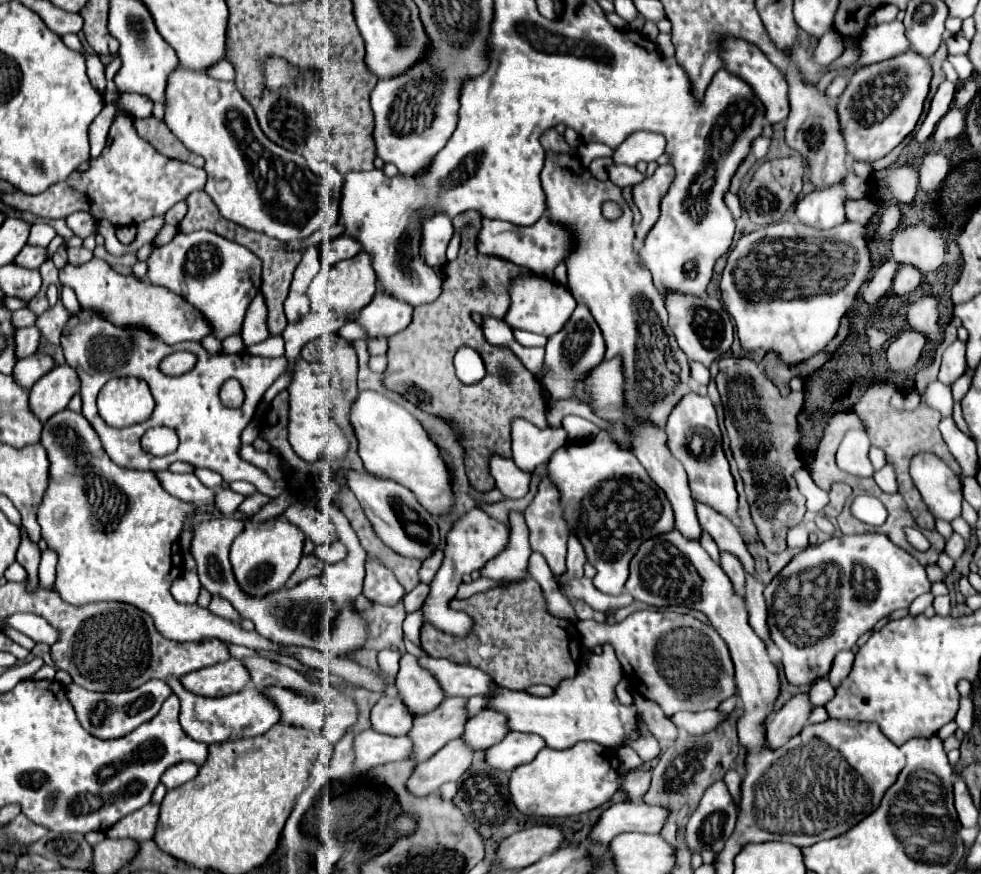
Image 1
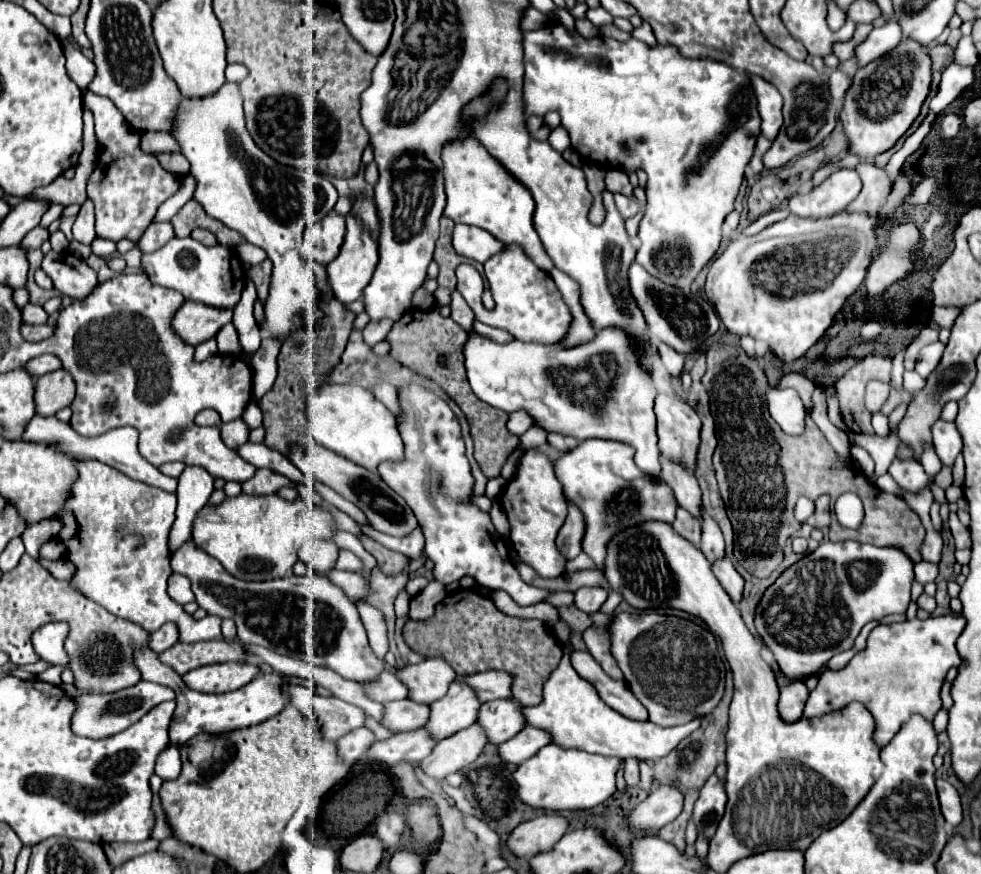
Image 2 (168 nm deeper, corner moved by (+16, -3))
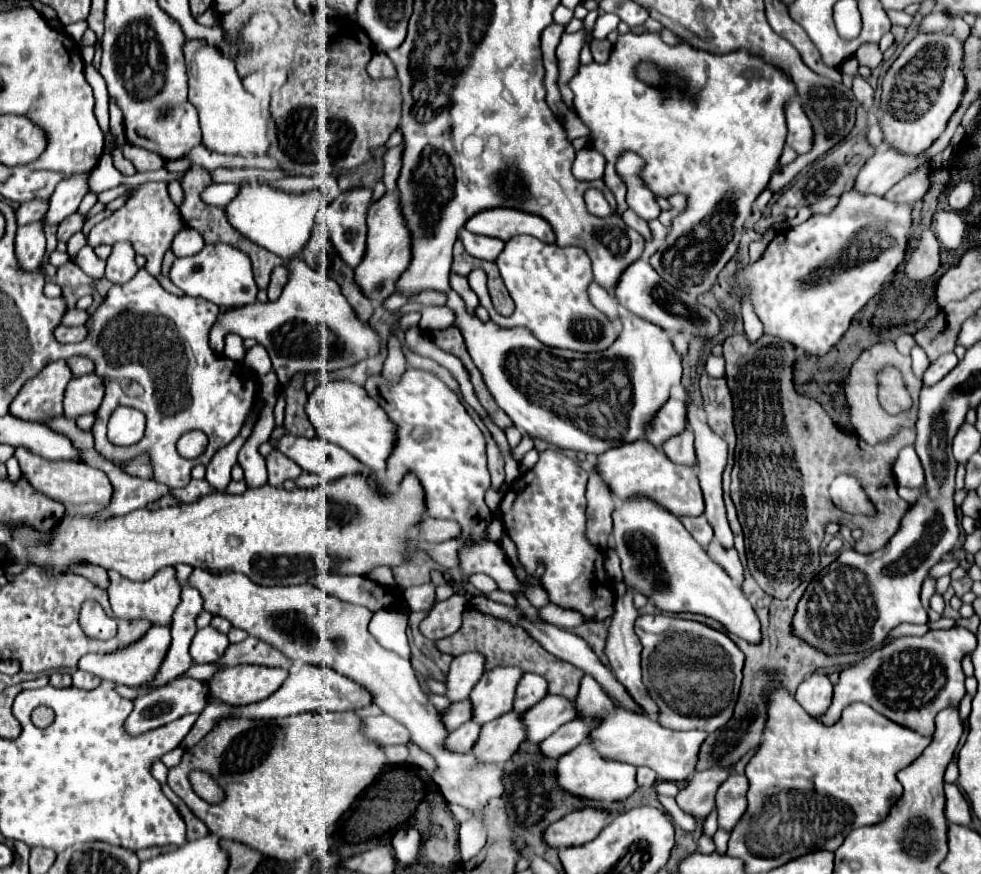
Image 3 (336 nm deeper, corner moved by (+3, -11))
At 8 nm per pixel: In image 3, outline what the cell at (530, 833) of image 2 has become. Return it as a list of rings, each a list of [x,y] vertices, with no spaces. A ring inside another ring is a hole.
[[[585,808],[579,812],[571,812],[545,830],[545,844],[551,848],[579,846],[593,840],[605,824],[607,812],[603,810]]]

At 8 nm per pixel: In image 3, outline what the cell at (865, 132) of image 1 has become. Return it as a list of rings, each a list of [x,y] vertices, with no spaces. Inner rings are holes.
[[[917,34],[897,56],[897,60],[891,64],[891,68],[887,70],[885,78],[883,78],[883,94],[881,94],[881,112],[885,112],[879,120],[885,144],[889,148],[893,148],[895,152],[913,156],[917,152],[923,152],[925,148],[929,148],[945,130],[949,116],[957,110],[961,96],[963,96],[963,72],[961,72],[961,48],[963,42],[957,40],[951,34]],[[939,74],[945,74],[945,80],[939,84],[935,84],[937,78],[941,78]]]

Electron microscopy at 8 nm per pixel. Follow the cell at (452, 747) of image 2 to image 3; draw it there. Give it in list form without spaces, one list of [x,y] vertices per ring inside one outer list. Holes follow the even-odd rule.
[[[507,712],[505,716],[481,726],[479,740],[473,744],[471,752],[477,758],[477,762],[505,764],[523,740],[525,730],[521,728],[519,714]]]

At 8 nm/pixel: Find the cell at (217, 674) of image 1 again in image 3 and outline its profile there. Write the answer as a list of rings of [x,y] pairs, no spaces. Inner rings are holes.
[[[233,666],[225,670],[217,670],[209,680],[209,690],[215,700],[243,706],[251,702],[265,700],[277,690],[287,676],[287,670],[281,668],[265,668],[265,666]]]

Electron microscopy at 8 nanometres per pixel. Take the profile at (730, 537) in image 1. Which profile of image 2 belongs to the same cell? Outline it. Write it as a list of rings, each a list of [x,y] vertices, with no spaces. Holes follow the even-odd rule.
[[[660,458],[662,464],[662,478],[672,486],[674,496],[682,508],[686,508],[690,514],[700,518],[700,502],[702,502],[702,492],[698,486],[696,476],[684,468],[684,464]]]

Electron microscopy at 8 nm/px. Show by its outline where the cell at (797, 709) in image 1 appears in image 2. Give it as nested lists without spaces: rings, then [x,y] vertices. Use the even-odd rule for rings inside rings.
[[[792,680],[790,684],[780,688],[780,716],[786,722],[796,722],[802,718],[802,710],[806,704],[806,684],[804,680]]]

